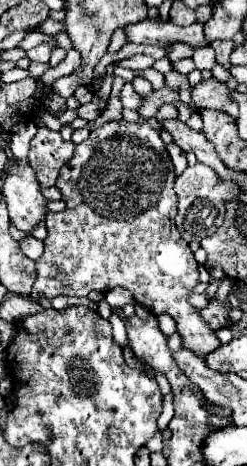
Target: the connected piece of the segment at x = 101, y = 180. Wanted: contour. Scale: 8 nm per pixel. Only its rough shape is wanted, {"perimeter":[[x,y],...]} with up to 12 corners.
{"perimeter":[[146,122],[76,146],[46,216],[32,298],[116,286],[178,322],[198,262],[180,236],[174,166]]}

